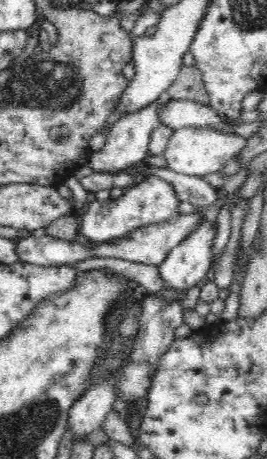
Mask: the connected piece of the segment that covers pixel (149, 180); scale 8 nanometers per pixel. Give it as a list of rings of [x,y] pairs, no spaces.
[[[146,175],[132,187],[125,189],[125,193],[115,200],[98,201],[93,199],[89,203],[88,210],[82,217],[79,233],[86,237],[87,242],[111,242],[123,238],[126,234],[148,227],[148,225],[164,225],[166,221],[172,221],[180,217],[178,212],[179,199],[176,190],[170,182],[164,181],[156,175]]]

